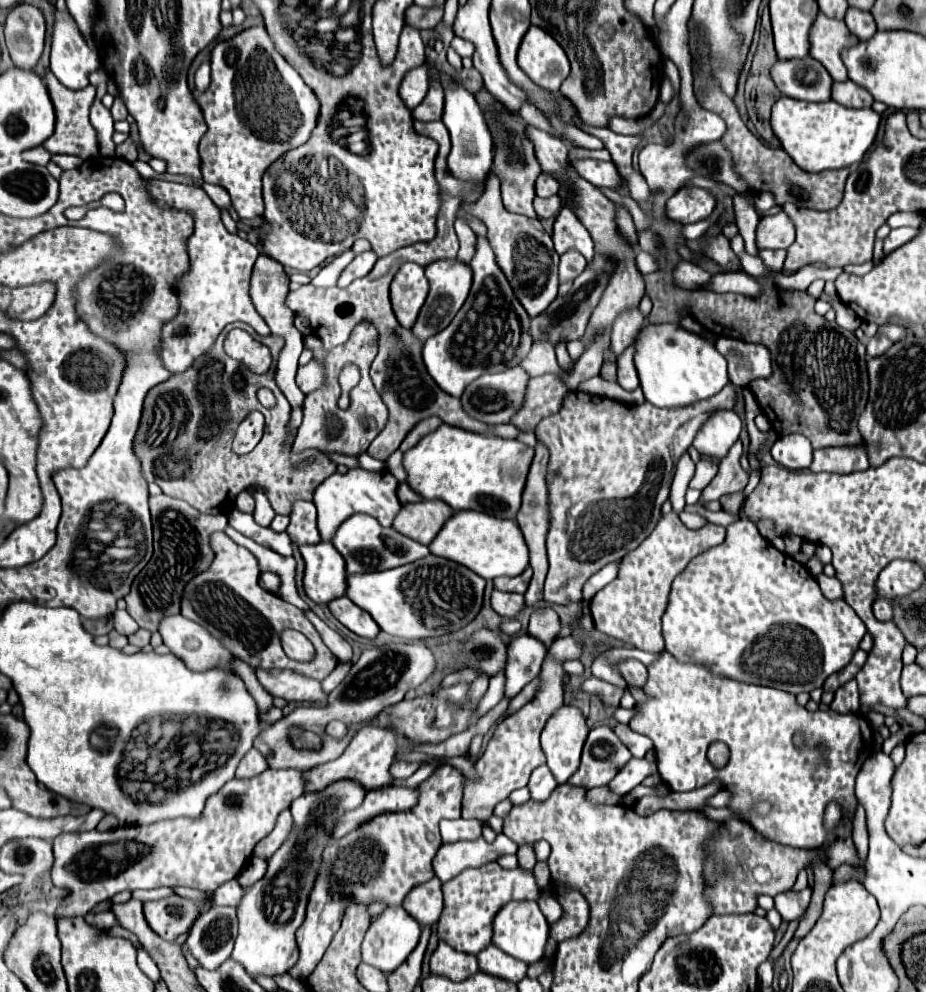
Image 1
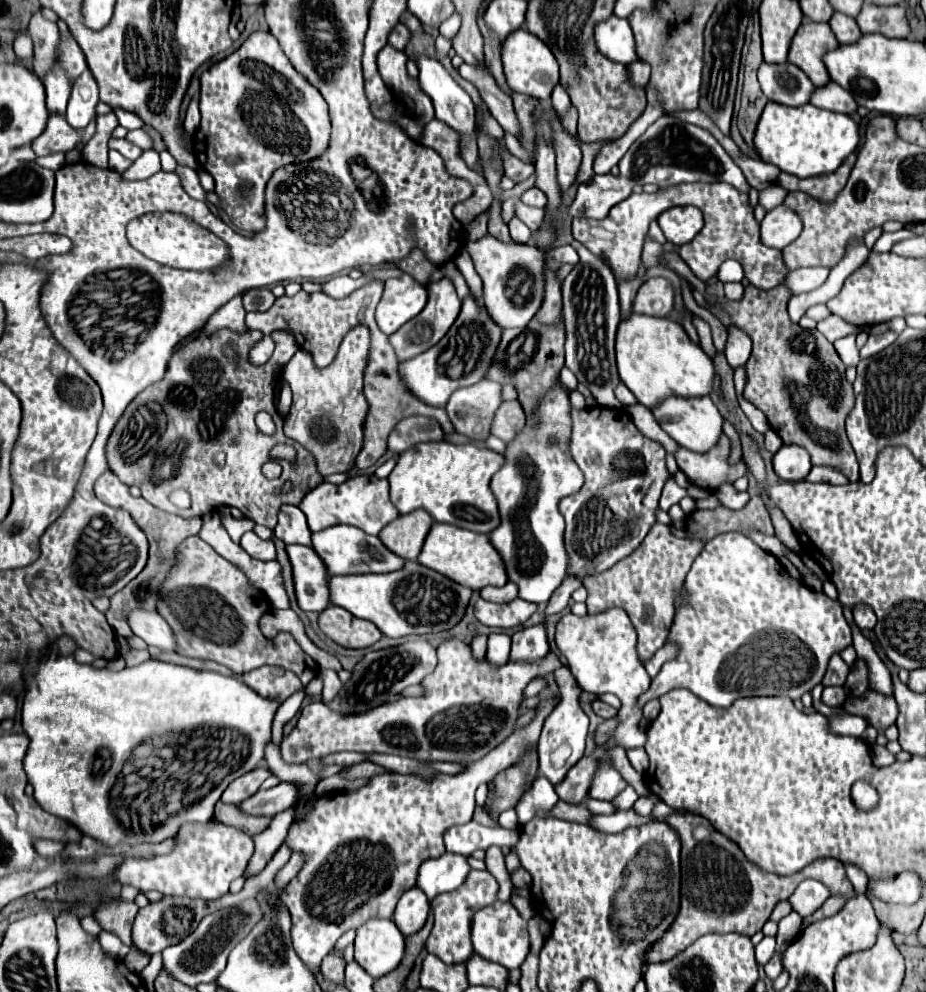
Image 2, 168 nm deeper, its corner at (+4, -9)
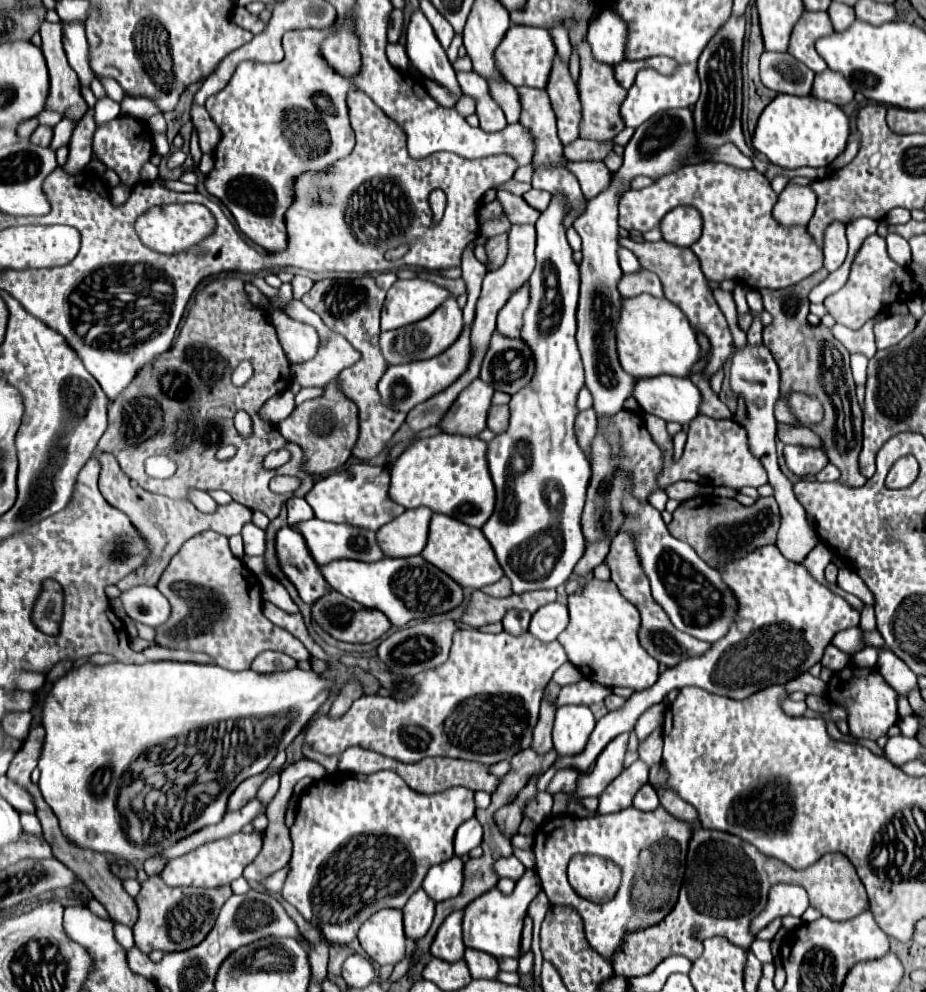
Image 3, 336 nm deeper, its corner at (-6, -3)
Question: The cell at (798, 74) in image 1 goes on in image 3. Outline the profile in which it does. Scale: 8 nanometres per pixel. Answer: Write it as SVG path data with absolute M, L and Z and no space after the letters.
M765 51L761 55L761 81L777 93L809 95L813 77L815 73L811 73L801 61L795 61L789 53Z

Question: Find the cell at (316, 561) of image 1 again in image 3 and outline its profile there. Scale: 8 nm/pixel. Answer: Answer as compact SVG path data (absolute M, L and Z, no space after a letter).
M283 527L277 533L277 555L281 569L291 579L291 583L297 587L299 597L313 605L319 597L331 591L327 581L323 581L323 575L319 571L319 565L307 553L307 545L303 541L303 535L291 527Z

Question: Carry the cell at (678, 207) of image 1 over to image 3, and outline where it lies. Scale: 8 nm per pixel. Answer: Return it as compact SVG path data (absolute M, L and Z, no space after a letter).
M675 207L663 217L659 229L665 241L679 247L691 247L701 237L701 219L703 217L695 207Z

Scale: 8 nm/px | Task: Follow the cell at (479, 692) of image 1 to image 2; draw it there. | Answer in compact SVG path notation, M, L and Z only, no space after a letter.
M475 635L473 641L471 641L471 649L473 649L473 655L477 659L483 659L485 657L485 649L487 649L487 635Z

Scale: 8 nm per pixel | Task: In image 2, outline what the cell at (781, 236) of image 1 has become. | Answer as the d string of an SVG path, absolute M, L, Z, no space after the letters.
M779 205L771 211L767 211L767 215L763 217L761 241L767 247L783 249L799 237L801 229L803 229L803 225L801 225L799 215L795 211L791 211L787 205Z

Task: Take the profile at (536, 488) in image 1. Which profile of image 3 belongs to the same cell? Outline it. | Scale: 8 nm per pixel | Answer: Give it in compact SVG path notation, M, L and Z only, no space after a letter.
M495 331L481 363L481 379L497 391L511 393L511 389L523 389L533 373L535 359L531 357L531 349L523 345L523 339L509 339Z

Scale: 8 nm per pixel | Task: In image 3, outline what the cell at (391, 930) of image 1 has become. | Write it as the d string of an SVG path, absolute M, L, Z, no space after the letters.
M381 909L373 913L359 929L359 943L379 965L397 965L405 957L403 913L399 909Z

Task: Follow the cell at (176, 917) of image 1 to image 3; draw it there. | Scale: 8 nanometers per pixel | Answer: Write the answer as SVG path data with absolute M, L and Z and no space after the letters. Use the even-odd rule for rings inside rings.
M159 875L149 877L141 885L141 893L135 897L139 907L139 919L133 927L135 933L135 945L143 953L151 953L153 949L159 951L181 951L197 945L203 941L203 937L211 931L221 905L231 897L229 887L219 889L197 889L197 887L167 887ZM171 929L181 929L181 939L171 939Z

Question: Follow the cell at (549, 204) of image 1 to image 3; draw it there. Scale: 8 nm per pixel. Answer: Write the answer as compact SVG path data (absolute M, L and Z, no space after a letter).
M499 191L497 199L501 199L503 211L509 215L511 223L535 223L541 215L537 209L531 209L521 195L513 195L511 191Z

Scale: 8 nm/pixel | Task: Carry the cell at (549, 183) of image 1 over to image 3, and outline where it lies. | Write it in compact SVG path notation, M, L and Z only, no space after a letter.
M531 189L531 191L523 193L523 199L525 199L531 207L535 207L537 211L545 211L547 205L549 205L549 201L551 201L551 193L539 191L539 189Z

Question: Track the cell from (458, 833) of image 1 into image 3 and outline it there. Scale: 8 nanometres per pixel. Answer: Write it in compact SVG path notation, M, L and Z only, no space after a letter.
M473 817L473 819L465 821L463 825L459 825L459 829L455 833L455 853L457 855L467 855L471 849L479 847L481 841L483 841L483 827Z

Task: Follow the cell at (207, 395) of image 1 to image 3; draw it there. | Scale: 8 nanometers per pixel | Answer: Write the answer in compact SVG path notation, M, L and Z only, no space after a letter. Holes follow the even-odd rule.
M217 277L207 287L197 291L195 301L189 309L189 315L183 323L183 329L181 329L175 345L165 355L161 355L153 365L143 367L137 373L137 377L133 379L133 383L121 393L121 397L117 401L109 403L109 427L101 437L101 449L107 453L113 453L117 457L121 469L131 479L135 479L145 491L159 493L159 495L165 495L171 499L181 499L187 489L199 489L199 491L223 489L233 497L233 501L249 507L251 511L261 511L269 519L275 519L279 515L283 503L287 501L287 497L269 491L269 481L275 475L301 477L303 485L297 489L299 497L305 497L307 491L313 487L313 475L303 469L303 463L305 463L303 449L299 445L293 445L291 441L287 441L271 421L265 421L259 417L259 409L267 403L267 399L271 399L277 393L283 393L287 389L287 381L291 381L291 363L277 339L275 327L267 321L267 315L247 299L241 279ZM243 359L253 361L255 375L251 377L251 381L247 385L235 387L231 381L231 373L235 371L235 365L239 365ZM239 409L245 409L253 419L253 435L249 439L243 439L235 431L233 417L235 417L235 411L239 411ZM223 441L225 441L225 445L237 447L237 455L229 461L215 459L215 453ZM273 449L289 449L293 453L291 461L285 463L277 471L269 471L263 467L265 455L269 455ZM151 455L171 457L177 463L175 475L165 481L147 477L143 465L145 465L145 459Z

